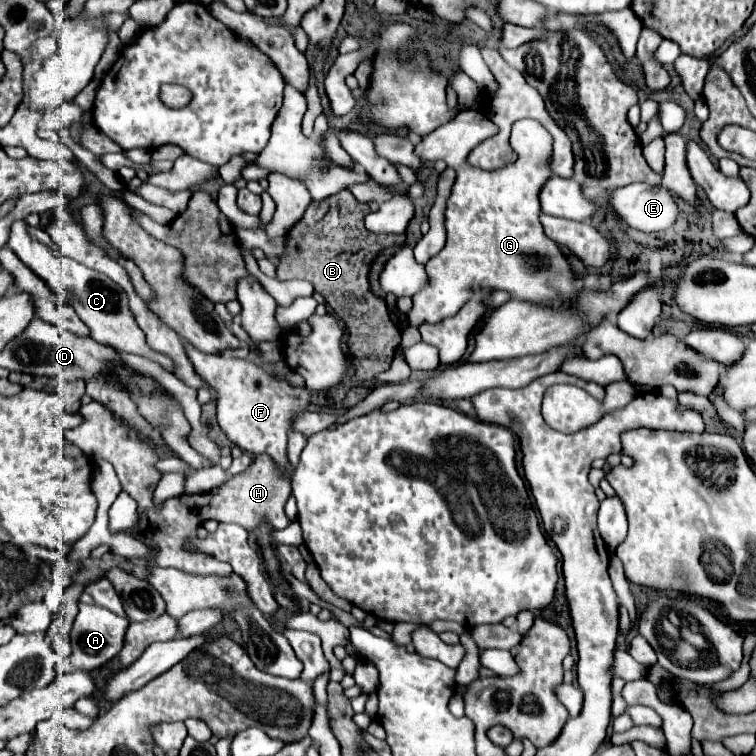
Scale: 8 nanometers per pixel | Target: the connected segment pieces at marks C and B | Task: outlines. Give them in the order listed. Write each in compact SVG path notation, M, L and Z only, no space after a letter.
M14 221L14 225L10 225L8 247L52 291L56 291L58 295L62 295L66 289L70 293L74 293L74 301L70 301L70 305L78 313L78 317L86 323L86 327L90 329L90 337L94 341L118 347L120 351L126 351L126 353L136 353L136 355L142 355L142 357L150 357L150 359L158 361L160 365L164 365L168 371L172 371L172 361L168 357L160 355L160 353L154 353L146 345L144 333L140 331L140 327L136 325L136 321L134 321L134 317L132 317L132 313L128 309L126 293L122 291L122 287L118 287L114 281L110 281L110 277L106 277L106 275L102 275L98 271L92 271L92 269L64 257L60 253L60 249L56 247L56 243L52 241L52 237L46 233L46 229L32 227L26 221Z
M346 189L338 195L330 195L326 201L312 201L302 219L290 229L290 241L286 243L286 251L280 259L278 265L278 279L306 279L314 285L314 289L326 299L330 309L334 311L336 317L344 319L348 327L348 349L352 355L352 365L354 365L354 377L360 381L370 381L374 379L376 373L386 371L392 363L394 349L400 345L400 329L392 323L388 307L382 297L370 291L370 265L374 257L384 249L376 241L376 237L366 231L364 227L364 217L366 211L370 213L372 205L370 203L360 203L356 197Z

